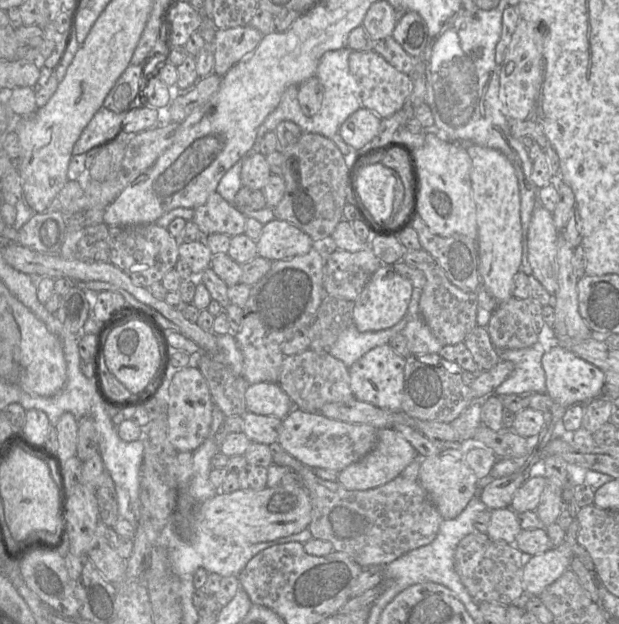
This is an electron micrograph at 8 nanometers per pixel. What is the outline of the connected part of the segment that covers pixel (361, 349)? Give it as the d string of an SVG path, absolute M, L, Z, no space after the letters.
M413 287L408 310L397 324L385 330L360 332L352 323L339 335L335 344L329 348L329 353L341 360L349 368L371 349L388 344L392 337L401 333L410 320L419 316L421 291L422 289Z

